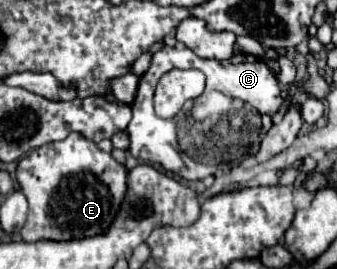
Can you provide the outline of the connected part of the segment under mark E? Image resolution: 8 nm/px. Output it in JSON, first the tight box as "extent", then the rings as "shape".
{"extent":[16,132,126,242],"shape":[[[72,132],[68,138],[60,142],[44,144],[30,154],[26,154],[18,162],[16,178],[20,182],[20,190],[26,194],[30,202],[28,220],[22,226],[20,234],[26,242],[36,242],[42,238],[48,240],[72,240],[72,238],[84,238],[84,236],[96,236],[108,230],[112,224],[120,202],[126,192],[126,168],[118,164],[108,152],[102,152],[94,142],[86,140],[82,134]]]}

